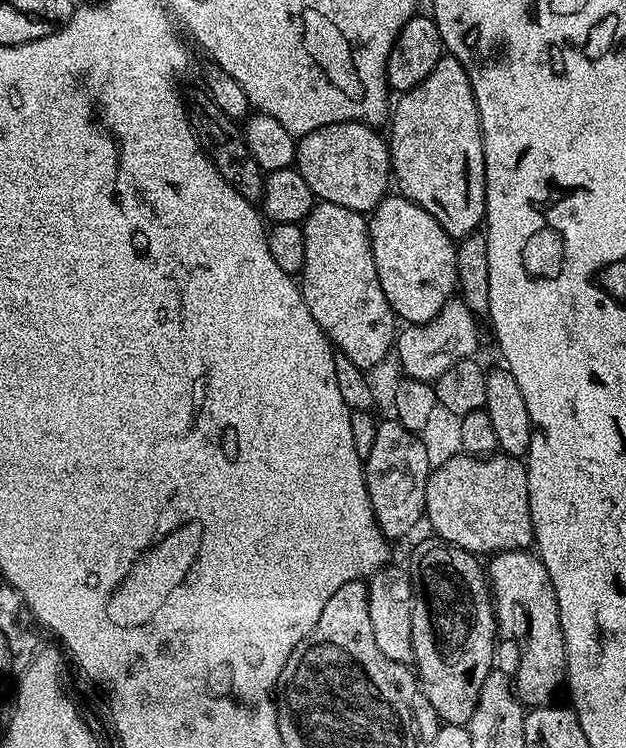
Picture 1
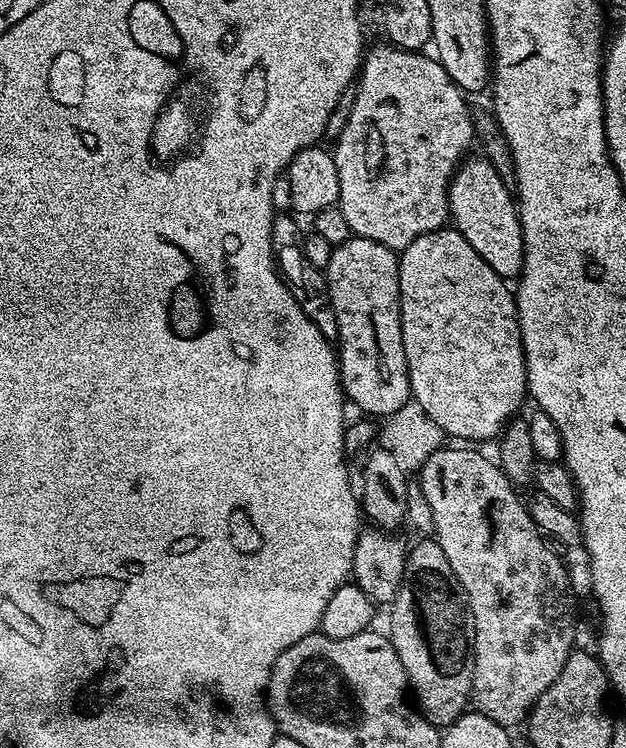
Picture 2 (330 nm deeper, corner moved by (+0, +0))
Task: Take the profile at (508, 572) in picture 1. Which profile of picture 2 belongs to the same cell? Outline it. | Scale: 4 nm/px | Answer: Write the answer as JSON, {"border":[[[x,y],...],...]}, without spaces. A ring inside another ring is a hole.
{"border":[[[441,446],[436,452],[426,458],[424,464],[418,469],[418,486],[430,502],[430,510],[434,513],[434,526],[432,532],[434,539],[442,546],[442,554],[446,554],[446,562],[450,562],[450,570],[462,582],[462,590],[466,590],[468,605],[474,618],[474,658],[472,659],[472,695],[471,703],[475,711],[482,713],[486,718],[498,722],[506,729],[515,729],[515,724],[523,725],[527,721],[532,707],[538,702],[538,698],[550,687],[562,674],[562,666],[570,658],[574,651],[572,644],[576,640],[576,596],[572,593],[572,580],[568,577],[568,568],[560,561],[560,556],[555,552],[557,549],[546,539],[539,526],[532,521],[531,514],[528,513],[525,501],[520,501],[517,485],[511,484],[502,471],[499,463],[488,456],[483,456],[480,452],[475,452],[472,446],[456,446],[460,448],[448,448]]]}

